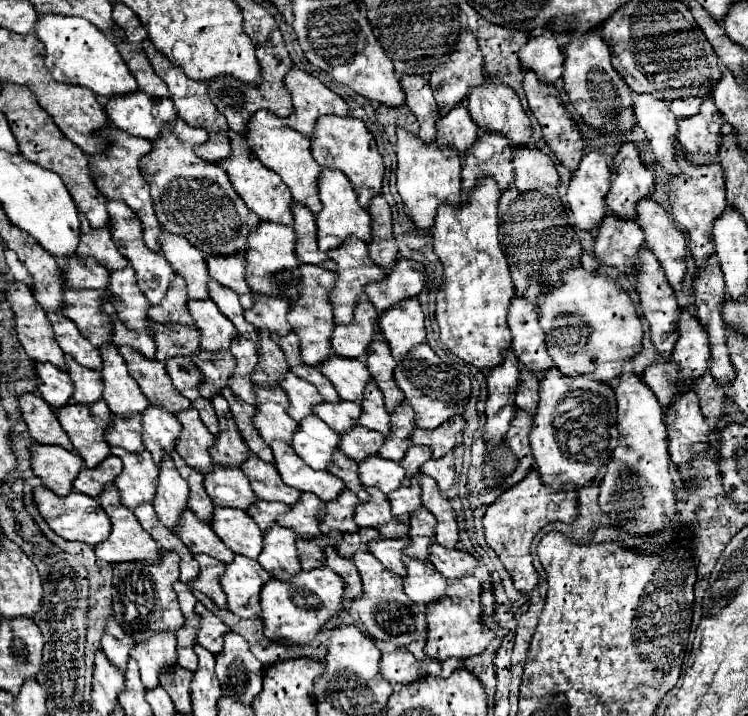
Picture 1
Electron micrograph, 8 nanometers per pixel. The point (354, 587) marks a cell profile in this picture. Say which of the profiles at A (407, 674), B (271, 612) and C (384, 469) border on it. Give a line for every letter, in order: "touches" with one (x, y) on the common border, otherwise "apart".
A: apart
B: touches (341, 580)
C: apart

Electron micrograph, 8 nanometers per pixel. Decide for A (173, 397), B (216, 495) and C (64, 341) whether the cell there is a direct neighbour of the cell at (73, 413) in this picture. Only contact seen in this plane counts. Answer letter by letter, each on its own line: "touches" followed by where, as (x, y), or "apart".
A: apart
B: apart
C: apart

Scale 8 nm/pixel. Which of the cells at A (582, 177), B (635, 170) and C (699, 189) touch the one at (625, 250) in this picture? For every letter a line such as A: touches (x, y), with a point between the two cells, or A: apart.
A: touches (602, 219)
B: touches (620, 218)
C: apart

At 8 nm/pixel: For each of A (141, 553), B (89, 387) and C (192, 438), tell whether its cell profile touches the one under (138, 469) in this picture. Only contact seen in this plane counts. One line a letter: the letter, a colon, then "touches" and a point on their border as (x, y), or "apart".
A: touches (120, 498)
B: apart
C: apart

